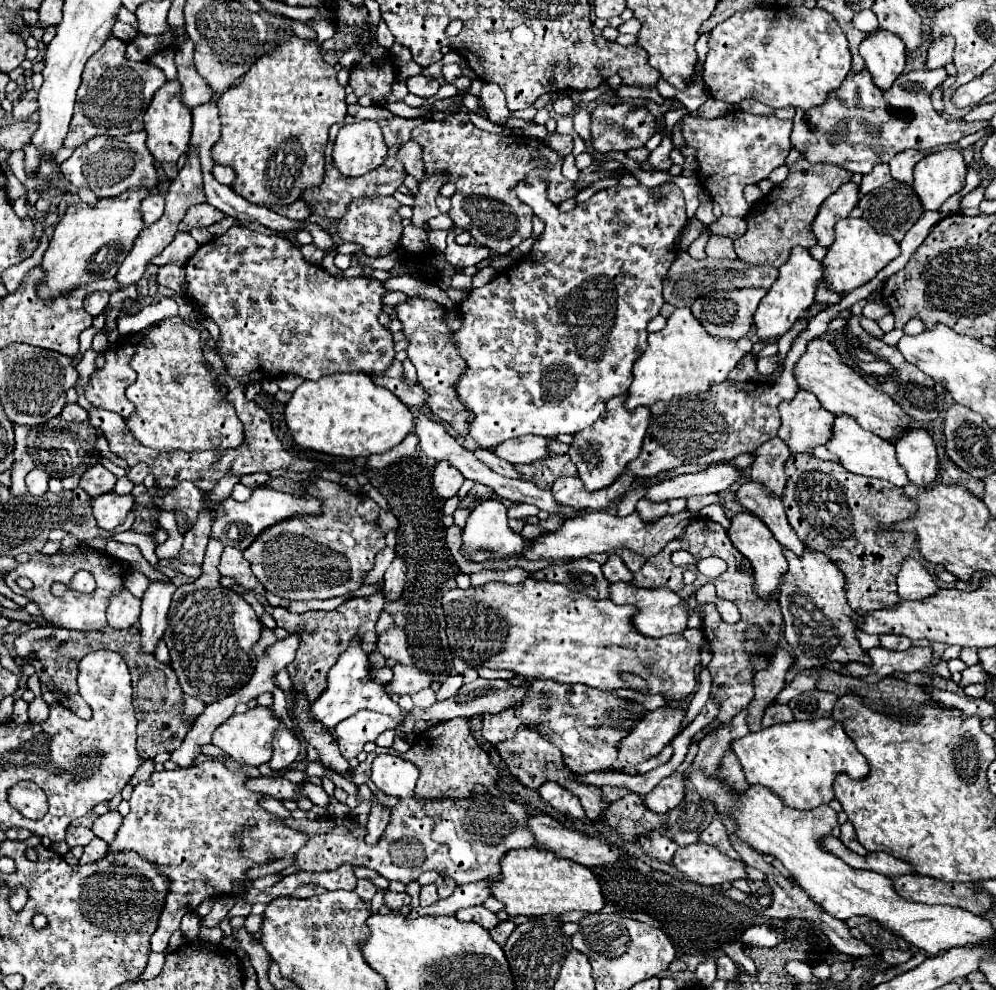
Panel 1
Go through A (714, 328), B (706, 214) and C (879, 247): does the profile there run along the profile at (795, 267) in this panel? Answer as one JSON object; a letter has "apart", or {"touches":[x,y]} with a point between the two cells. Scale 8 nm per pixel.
{"A":{"touches":[756,311]},"B":"apart","C":{"touches":[823,269]}}

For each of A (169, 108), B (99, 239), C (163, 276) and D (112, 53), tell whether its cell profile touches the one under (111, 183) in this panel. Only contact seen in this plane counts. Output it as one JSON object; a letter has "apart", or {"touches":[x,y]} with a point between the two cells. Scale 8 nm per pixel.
{"A":{"touches":[147,146]},"B":{"touches":[127,190]},"C":"apart","D":{"touches":[108,136]}}

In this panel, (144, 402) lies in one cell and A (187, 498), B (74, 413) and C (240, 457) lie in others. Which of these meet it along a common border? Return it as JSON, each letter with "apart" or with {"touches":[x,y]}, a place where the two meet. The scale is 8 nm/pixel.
{"A":"apart","B":"apart","C":{"touches":[204,449]}}

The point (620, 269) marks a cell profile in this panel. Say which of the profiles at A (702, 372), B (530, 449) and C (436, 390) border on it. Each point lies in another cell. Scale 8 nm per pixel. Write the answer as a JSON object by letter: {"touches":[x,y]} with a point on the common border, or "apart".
{"A":{"touches":[635,362]},"B":{"touches":[521,436]},"C":{"touches":[457,380]}}

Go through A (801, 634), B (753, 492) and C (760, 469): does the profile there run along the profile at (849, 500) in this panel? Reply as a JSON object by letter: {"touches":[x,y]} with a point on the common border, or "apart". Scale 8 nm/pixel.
{"A":{"touches":[842,574]},"B":{"touches":[789,523]},"C":{"touches":[785,475]}}

